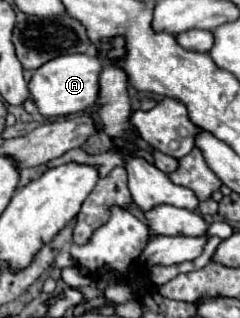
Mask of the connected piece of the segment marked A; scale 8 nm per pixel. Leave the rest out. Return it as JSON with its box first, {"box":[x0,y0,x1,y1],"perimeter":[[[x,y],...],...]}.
{"box":[28,53,102,117],"perimeter":[[[94,53],[60,55],[58,59],[44,63],[32,73],[28,91],[44,117],[64,117],[70,113],[80,113],[88,107],[98,105],[98,71],[102,71],[102,61]]]}

